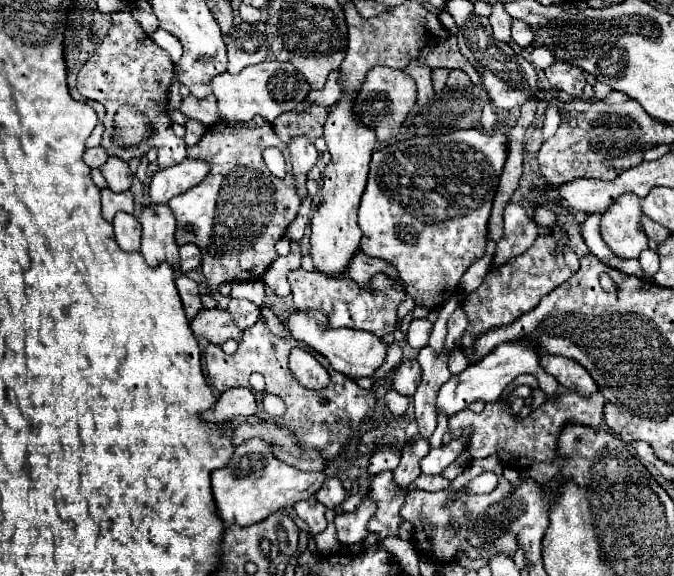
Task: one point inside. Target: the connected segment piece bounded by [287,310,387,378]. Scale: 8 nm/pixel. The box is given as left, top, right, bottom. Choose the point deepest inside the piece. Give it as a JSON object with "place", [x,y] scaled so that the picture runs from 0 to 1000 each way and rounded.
{"place":[527,613]}

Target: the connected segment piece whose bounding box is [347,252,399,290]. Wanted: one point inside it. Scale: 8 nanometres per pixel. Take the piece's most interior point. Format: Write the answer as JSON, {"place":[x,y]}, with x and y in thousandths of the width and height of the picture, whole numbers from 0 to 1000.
{"place":[537,467]}

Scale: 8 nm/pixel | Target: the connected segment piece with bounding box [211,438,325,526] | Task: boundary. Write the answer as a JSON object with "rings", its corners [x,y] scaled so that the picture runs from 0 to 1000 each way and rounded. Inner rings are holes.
{"rings":[[[375,760],[349,778],[340,809],[313,823],[319,878],[334,913],[372,913],[393,903],[399,892],[435,878],[444,868],[461,865],[482,833],[482,819],[447,819],[405,792],[402,771]]]}

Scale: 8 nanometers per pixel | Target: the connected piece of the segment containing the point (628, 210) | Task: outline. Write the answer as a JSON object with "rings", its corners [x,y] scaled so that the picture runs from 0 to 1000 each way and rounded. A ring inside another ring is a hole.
{"rings":[[[924,337],[892,375],[892,413],[921,451],[948,448],[948,441],[960,434],[948,354],[942,337]]]}

